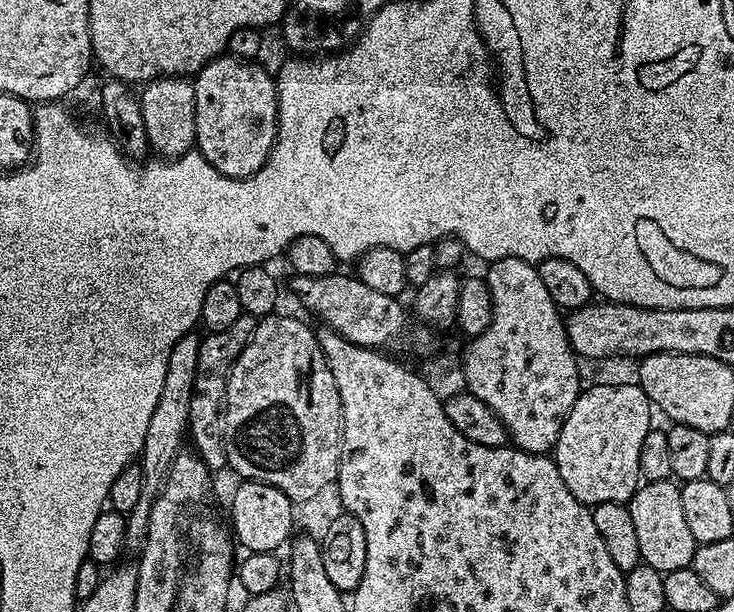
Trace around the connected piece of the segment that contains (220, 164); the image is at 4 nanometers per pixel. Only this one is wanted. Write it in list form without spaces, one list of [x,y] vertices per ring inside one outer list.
[[[217,54],[205,68],[195,73],[194,102],[196,103],[196,148],[214,170],[224,176],[242,180],[263,168],[270,150],[276,144],[276,82],[260,62],[240,60],[237,56]]]

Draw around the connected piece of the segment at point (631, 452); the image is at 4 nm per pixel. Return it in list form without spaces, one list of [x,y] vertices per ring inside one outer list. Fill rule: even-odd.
[[[639,383],[585,387],[564,419],[554,449],[558,474],[562,474],[566,490],[589,506],[602,502],[627,504],[642,483],[638,454],[642,438],[653,431],[652,416],[654,409]]]

